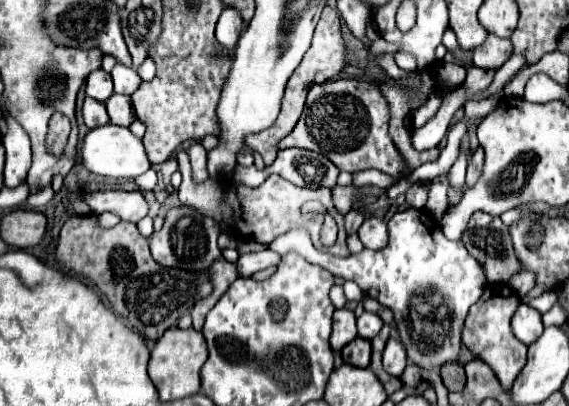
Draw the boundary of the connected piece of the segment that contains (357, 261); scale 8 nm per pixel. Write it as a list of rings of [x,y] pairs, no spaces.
[[[422,209],[394,213],[388,221],[388,245],[380,251],[364,249],[356,255],[334,257],[318,251],[308,239],[296,247],[306,261],[324,267],[336,277],[354,281],[366,295],[372,293],[382,305],[392,309],[408,359],[422,369],[438,369],[448,361],[458,361],[464,319],[486,285],[482,265],[466,251],[464,243],[446,239],[440,227],[428,227],[436,225],[430,219]]]

